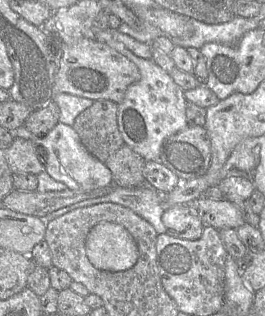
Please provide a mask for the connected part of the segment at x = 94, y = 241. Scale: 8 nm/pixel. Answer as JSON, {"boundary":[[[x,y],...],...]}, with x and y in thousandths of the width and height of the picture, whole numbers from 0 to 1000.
{"boundary":[[[423,703],[362,709],[336,731],[321,785],[355,845],[415,861],[483,854],[525,816],[502,747],[472,718]]]}

